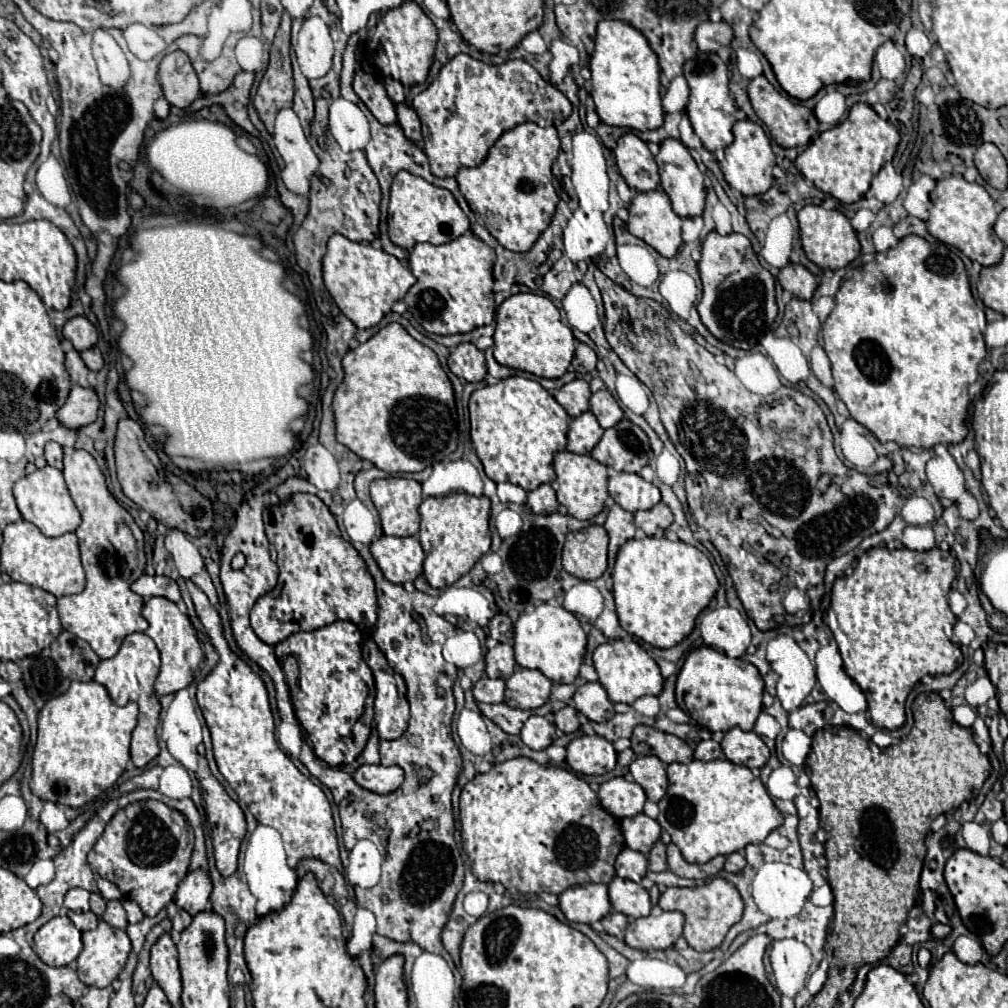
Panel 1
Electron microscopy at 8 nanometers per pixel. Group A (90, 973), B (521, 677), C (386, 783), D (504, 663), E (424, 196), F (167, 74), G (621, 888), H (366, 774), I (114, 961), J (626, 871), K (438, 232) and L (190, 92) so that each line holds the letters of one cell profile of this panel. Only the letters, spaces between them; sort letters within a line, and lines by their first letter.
A I
B
C H
D
E K
F L
G
J

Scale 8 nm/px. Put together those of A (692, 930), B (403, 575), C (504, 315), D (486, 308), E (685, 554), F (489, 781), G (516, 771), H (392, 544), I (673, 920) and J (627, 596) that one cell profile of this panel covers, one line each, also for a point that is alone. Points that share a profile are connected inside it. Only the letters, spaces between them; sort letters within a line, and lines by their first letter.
A
B H
C
D
E J
F G
I

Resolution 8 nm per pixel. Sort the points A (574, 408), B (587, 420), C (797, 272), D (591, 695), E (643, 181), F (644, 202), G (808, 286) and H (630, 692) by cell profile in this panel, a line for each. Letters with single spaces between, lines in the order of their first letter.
A
B
C G
D
E
F
H

